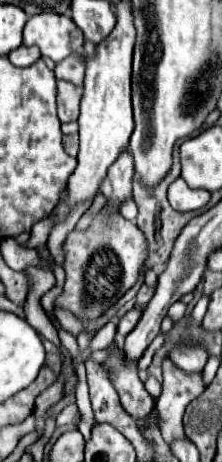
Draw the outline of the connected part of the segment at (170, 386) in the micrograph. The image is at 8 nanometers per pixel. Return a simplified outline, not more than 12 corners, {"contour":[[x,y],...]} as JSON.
{"contour":[[168,356],[164,390],[156,400],[166,444],[186,438],[182,416],[206,384],[184,372]]}

